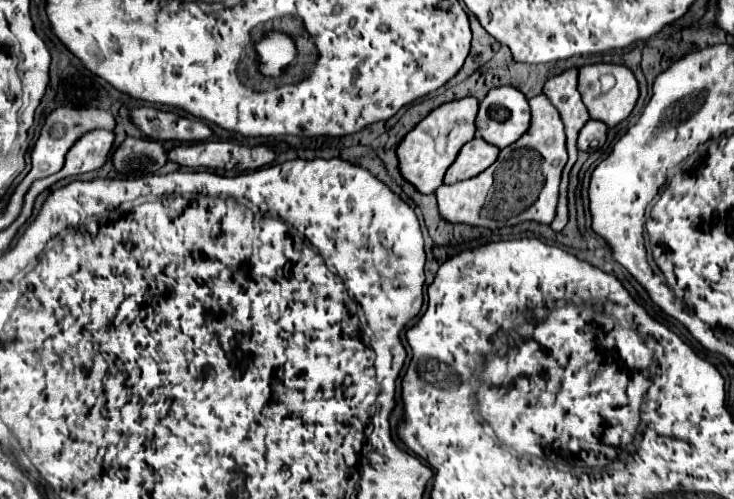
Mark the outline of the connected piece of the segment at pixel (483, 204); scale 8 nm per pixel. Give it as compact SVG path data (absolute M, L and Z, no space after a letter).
M536 95L528 103L532 111L530 131L524 133L516 143L500 149L500 155L492 167L484 169L484 173L472 179L454 185L440 185L434 191L438 213L444 221L454 225L460 223L470 227L500 229L518 225L522 221L548 225L554 219L560 173L568 159L564 125L560 113L544 95Z

